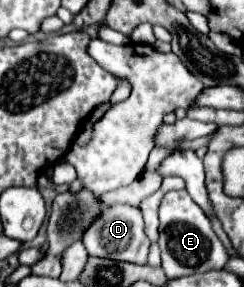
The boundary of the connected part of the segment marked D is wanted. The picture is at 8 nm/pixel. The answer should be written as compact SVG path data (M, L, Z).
M123 204L105 208L99 214L99 218L95 218L91 228L87 228L87 232L83 234L83 244L89 252L89 256L123 260L123 262L133 262L133 264L147 264L149 238L143 232L141 210L135 206L123 206Z

